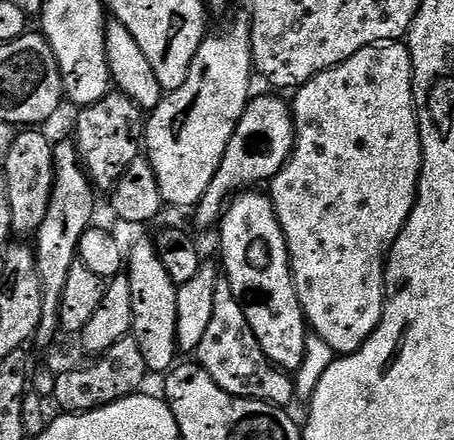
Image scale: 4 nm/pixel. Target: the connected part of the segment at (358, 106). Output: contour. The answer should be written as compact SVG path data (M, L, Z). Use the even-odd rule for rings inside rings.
M383 43L369 45L366 49L356 51L352 59L316 75L308 83L299 85L292 97L292 112L294 114L294 150L288 159L286 169L294 169L294 177L298 181L306 181L302 189L310 193L310 197L281 197L278 193L269 194L270 202L278 216L280 227L284 231L284 239L290 256L290 270L294 276L294 286L300 299L302 314L306 317L306 324L312 330L313 336L324 339L328 347L336 355L354 353L376 331L382 318L382 308L386 306L386 259L390 255L390 248L396 243L402 225L408 223L409 208L418 198L418 180L422 174L422 140L418 130L418 110L414 107L414 68L410 58L410 50L402 43ZM383 201L386 205L403 205L399 213L381 213L374 209Z

